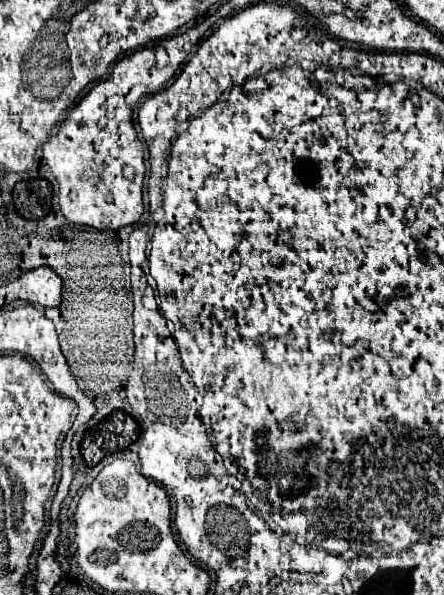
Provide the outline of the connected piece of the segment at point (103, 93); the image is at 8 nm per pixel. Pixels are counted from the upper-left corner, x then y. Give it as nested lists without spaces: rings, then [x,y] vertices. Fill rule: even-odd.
[[[205,22],[171,38],[161,40],[167,50],[169,62],[157,68],[155,50],[137,50],[113,66],[107,80],[99,82],[83,100],[67,114],[59,132],[43,144],[43,157],[39,176],[45,172],[51,180],[59,182],[59,208],[71,224],[91,226],[97,230],[117,230],[137,224],[143,214],[143,144],[133,128],[133,108],[125,102],[127,92],[137,84],[147,84],[147,94],[155,94],[169,82],[191,54],[193,46],[203,38]],[[123,166],[133,166],[135,176],[123,178]]]

